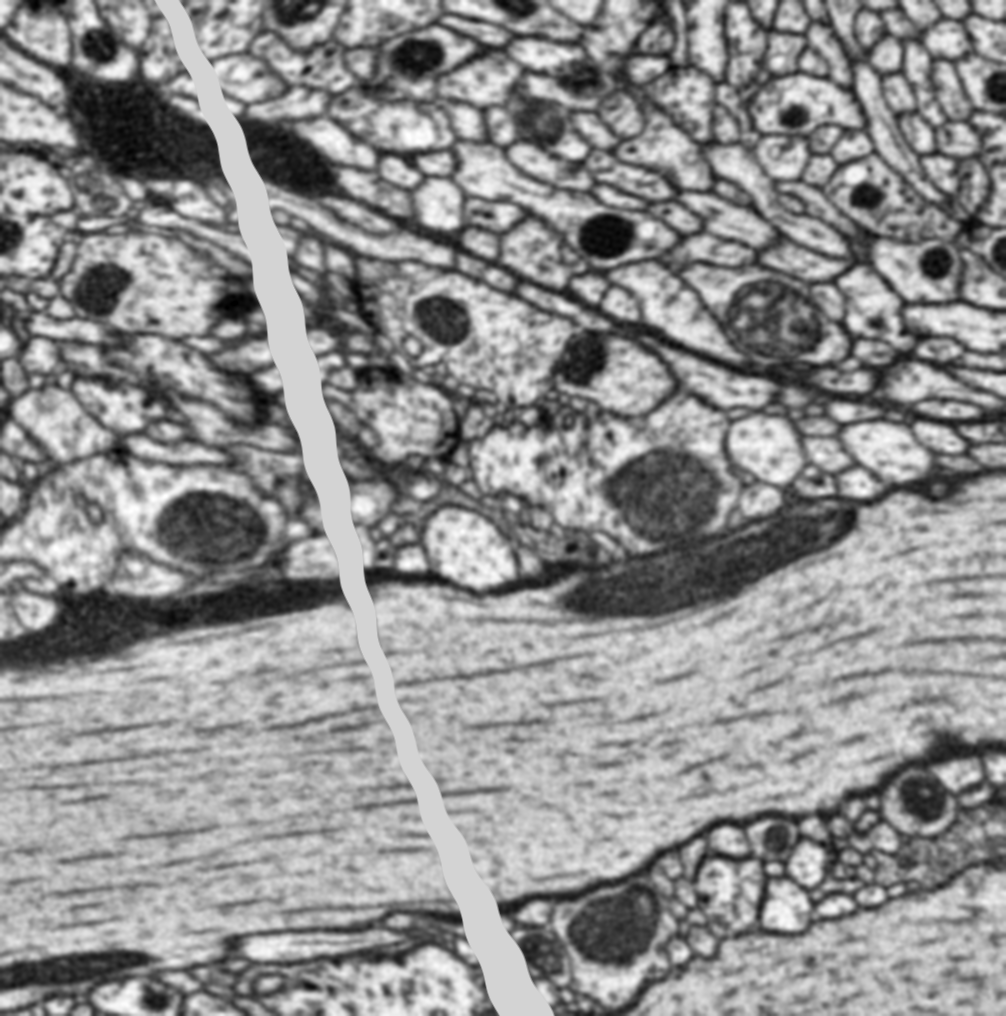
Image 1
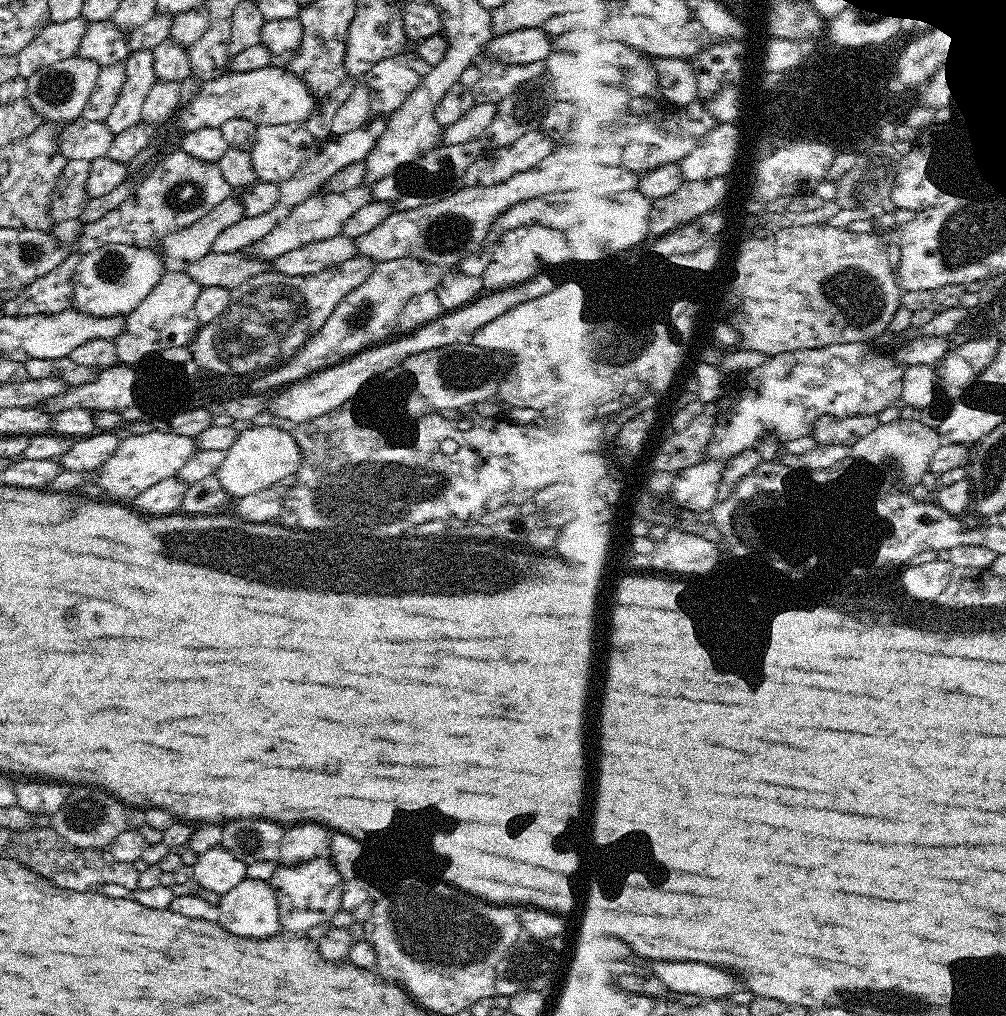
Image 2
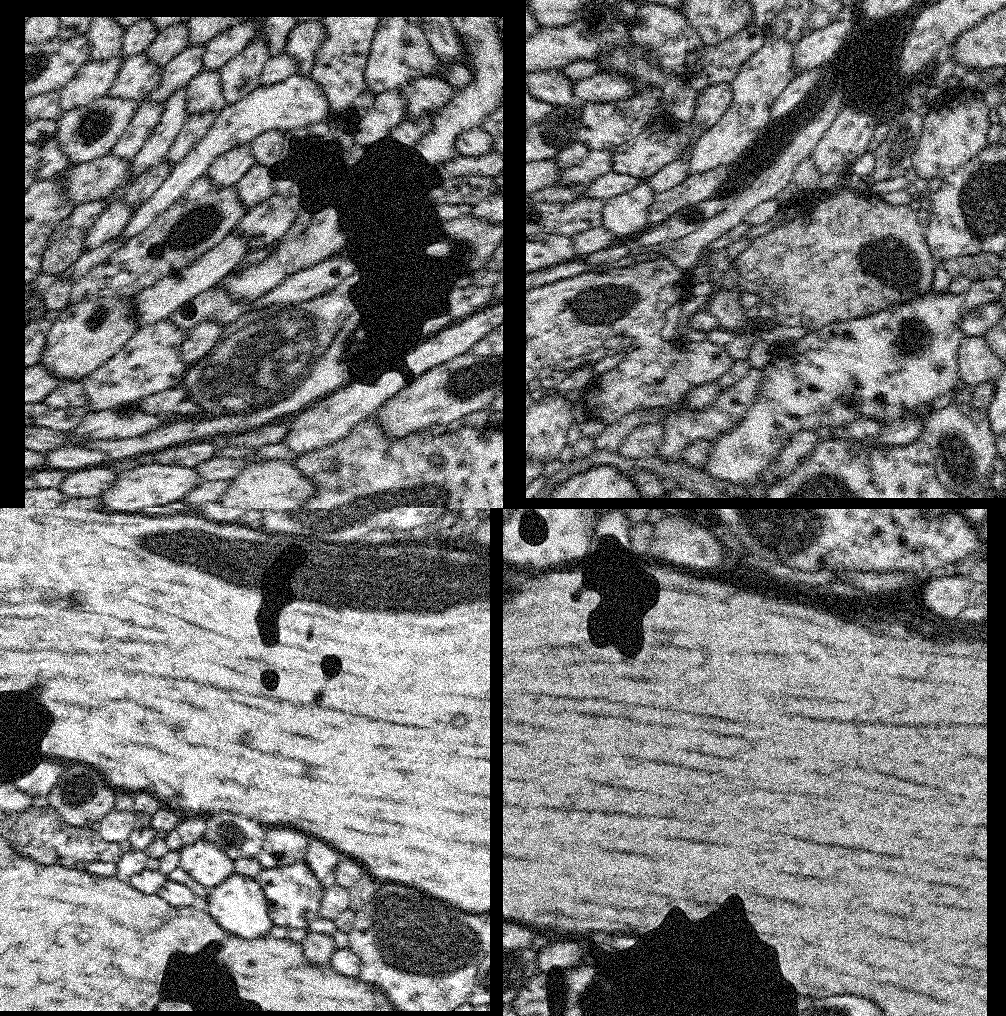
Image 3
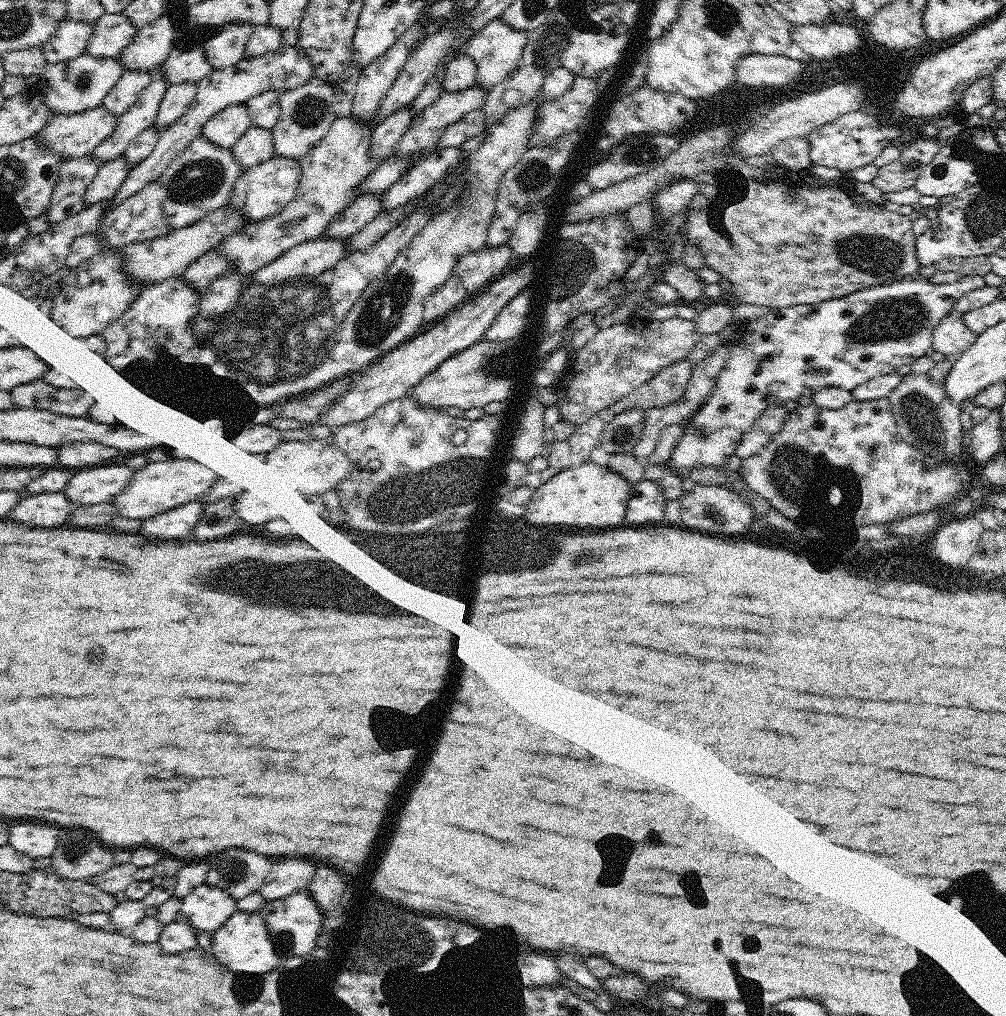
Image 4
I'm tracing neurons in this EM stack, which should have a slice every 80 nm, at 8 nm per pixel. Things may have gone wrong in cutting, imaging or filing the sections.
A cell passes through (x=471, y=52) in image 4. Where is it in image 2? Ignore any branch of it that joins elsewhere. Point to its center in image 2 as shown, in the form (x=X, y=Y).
(x=487, y=89)

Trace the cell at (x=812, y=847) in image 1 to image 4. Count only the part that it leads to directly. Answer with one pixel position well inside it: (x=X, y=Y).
(x=206, y=909)

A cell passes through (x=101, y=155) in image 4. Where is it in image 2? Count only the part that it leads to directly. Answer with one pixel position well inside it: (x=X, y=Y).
(x=139, y=78)

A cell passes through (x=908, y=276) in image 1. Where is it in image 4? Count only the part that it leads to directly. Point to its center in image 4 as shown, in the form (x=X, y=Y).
(x=91, y=295)

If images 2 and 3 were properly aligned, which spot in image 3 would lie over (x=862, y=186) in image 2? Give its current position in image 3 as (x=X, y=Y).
(x=890, y=158)

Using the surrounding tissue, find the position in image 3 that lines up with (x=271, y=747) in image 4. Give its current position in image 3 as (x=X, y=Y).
(x=250, y=717)

